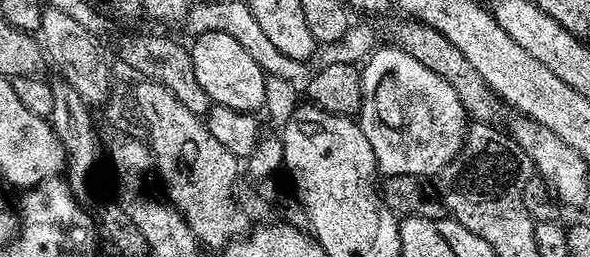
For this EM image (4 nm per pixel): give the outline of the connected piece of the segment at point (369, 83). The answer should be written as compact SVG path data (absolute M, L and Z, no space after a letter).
M375 47L361 65L362 105L356 119L376 154L379 169L387 177L437 177L466 141L466 111L454 87L432 74L424 62L416 62L412 54L399 48L385 47Z

